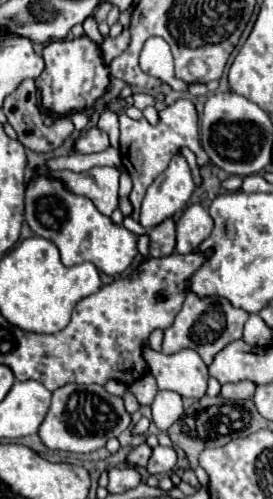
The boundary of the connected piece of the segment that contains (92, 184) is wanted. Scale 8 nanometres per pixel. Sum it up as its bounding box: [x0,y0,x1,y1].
[50,166,122,216]

